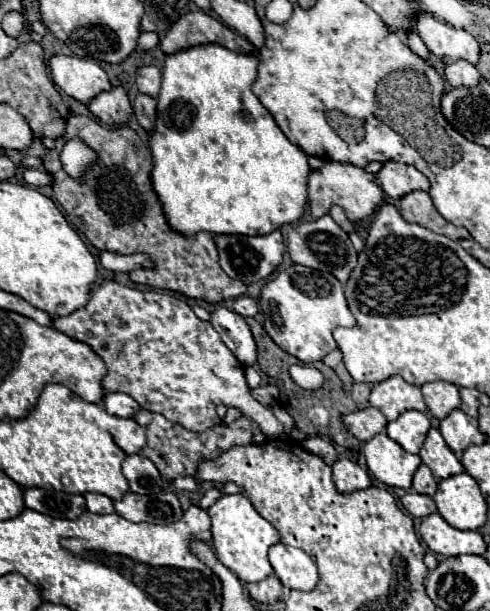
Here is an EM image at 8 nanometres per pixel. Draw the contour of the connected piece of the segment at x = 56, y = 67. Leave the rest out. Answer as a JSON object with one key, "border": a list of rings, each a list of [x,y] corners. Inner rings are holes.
{"border":[[[55,55],[49,61],[49,67],[55,85],[81,103],[89,103],[95,95],[113,87],[107,73],[99,65],[95,65],[91,57]]]}

